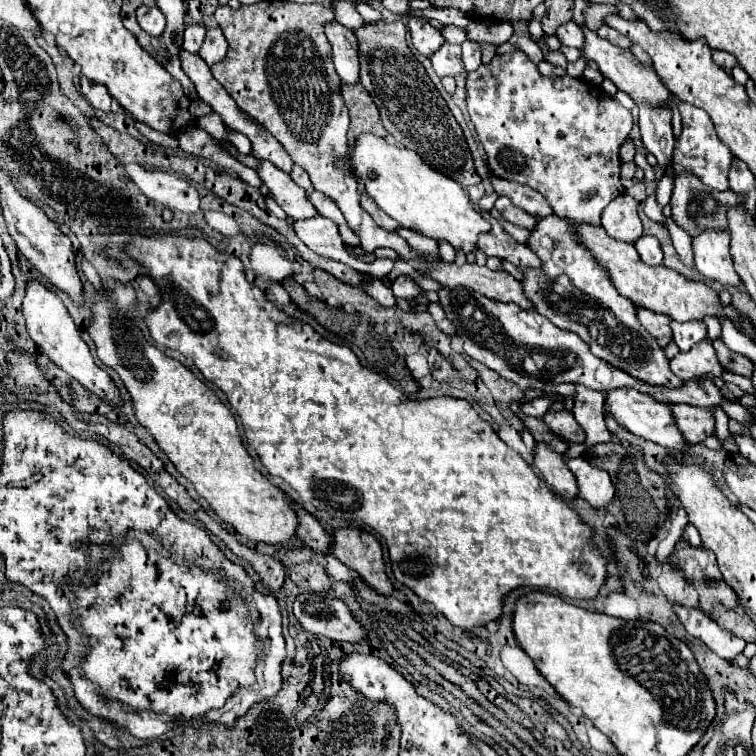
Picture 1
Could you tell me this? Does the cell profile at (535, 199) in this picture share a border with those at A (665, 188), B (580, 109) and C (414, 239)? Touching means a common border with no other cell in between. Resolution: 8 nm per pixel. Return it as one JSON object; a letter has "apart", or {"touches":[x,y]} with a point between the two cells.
{"A":"apart","B":{"touches":[524,185]},"C":"apart"}

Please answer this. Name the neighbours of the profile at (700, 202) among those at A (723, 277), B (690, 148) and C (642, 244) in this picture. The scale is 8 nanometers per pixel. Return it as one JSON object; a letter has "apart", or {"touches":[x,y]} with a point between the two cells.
{"A":{"touches":[709,230]},"B":{"touches":[701,181]},"C":"apart"}

